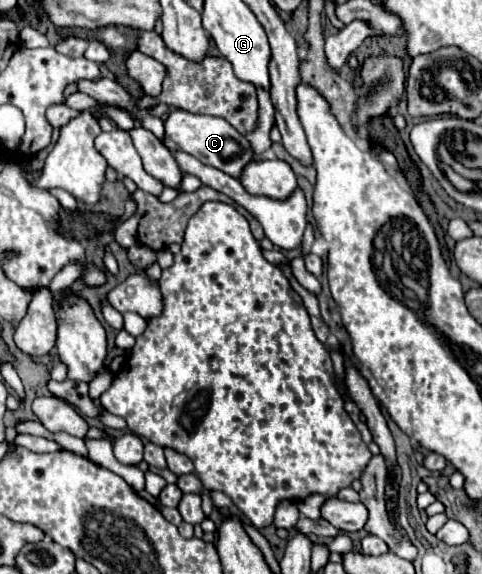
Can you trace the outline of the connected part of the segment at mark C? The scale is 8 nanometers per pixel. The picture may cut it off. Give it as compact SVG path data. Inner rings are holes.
M171 110L169 116L165 118L163 144L171 152L187 152L197 160L201 160L203 164L213 166L235 178L239 178L243 166L255 158L247 138L241 136L227 120L217 116L207 116L207 114L191 114L185 110Z

